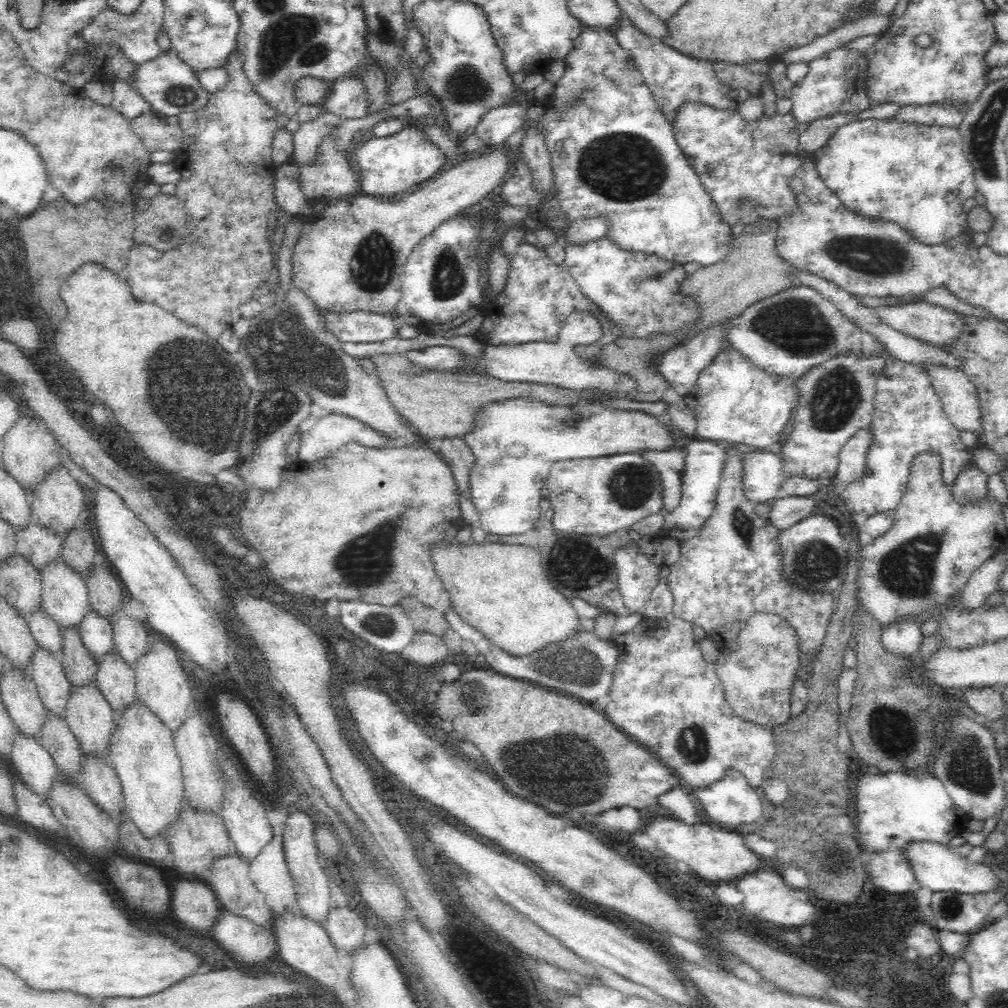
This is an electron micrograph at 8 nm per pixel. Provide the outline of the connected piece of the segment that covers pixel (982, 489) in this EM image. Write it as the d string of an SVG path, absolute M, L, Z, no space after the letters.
M964 462L962 468L958 470L954 482L952 482L954 498L958 502L968 502L968 500L974 500L974 498L982 498L988 492L990 476L992 474L978 468L976 462Z

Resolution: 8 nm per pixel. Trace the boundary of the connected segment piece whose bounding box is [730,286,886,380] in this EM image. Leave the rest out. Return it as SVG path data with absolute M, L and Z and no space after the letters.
M790 286L778 294L772 294L768 298L762 298L760 302L752 304L748 310L744 310L742 316L736 320L730 320L732 332L730 332L730 344L738 346L742 352L750 354L756 364L764 366L766 370L774 370L778 374L788 374L794 380L800 380L808 370L814 366L822 366L830 362L832 358L848 358L850 354L854 358L882 358L886 354L886 344L876 336L854 322L850 322L832 302L828 302L820 292L806 288L806 286Z

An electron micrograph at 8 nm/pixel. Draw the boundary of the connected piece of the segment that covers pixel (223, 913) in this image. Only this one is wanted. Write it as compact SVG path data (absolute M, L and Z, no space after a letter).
M222 908L212 926L212 936L236 958L260 964L276 952L272 926L258 924L246 914Z

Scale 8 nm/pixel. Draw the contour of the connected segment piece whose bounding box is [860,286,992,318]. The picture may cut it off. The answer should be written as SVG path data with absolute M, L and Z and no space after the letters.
M944 286L940 288L934 288L926 294L920 294L920 296L912 296L912 298L906 298L906 296L860 296L860 302L868 308L876 308L876 306L898 306L898 304L912 304L912 302L928 302L928 304L934 304L934 306L942 306L946 310L954 310L956 314L964 314L964 316L980 316L980 318L992 318L986 310L978 308L978 306L972 306L964 300L960 300L956 294L952 294L950 290L946 290Z

